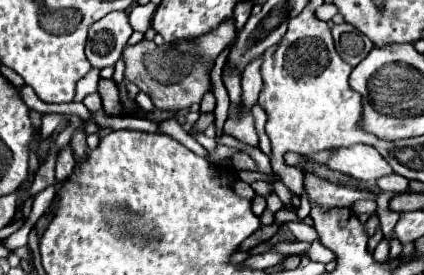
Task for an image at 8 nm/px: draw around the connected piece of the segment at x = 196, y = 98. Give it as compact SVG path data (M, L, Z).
M224 21L216 31L202 35L202 39L196 41L182 41L182 43L178 41L176 45L164 45L164 47L156 47L154 41L140 41L138 45L124 49L124 63L126 63L124 77L126 81L136 83L140 91L148 93L158 111L188 109L190 105L200 103L202 95L208 91L206 71L210 69L210 65L214 65L218 53L222 53L222 49L230 45L234 37L236 37L234 21Z

